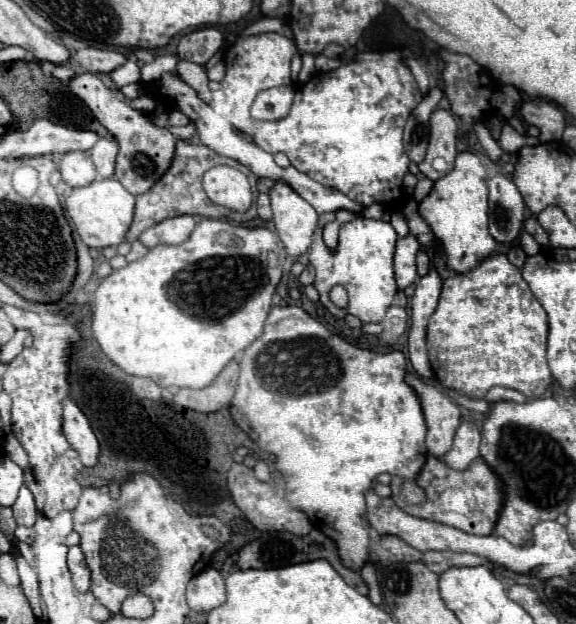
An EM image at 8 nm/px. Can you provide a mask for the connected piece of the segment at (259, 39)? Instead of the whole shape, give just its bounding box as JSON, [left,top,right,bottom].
[211,33,299,140]

